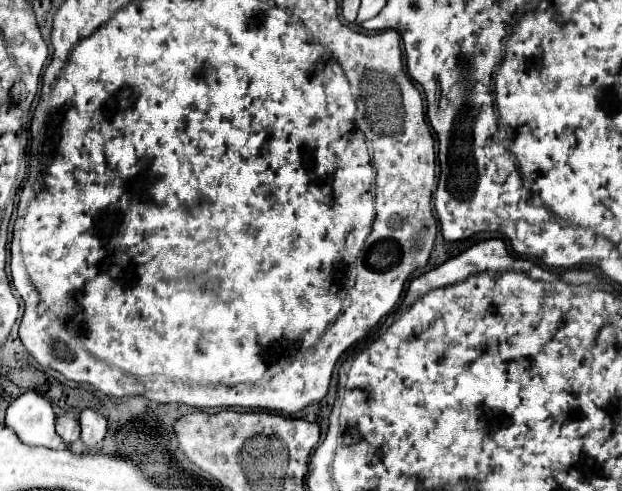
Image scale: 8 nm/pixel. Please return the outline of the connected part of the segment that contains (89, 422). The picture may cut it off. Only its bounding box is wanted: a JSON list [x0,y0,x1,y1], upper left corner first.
[79,409,107,451]

